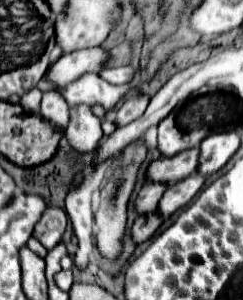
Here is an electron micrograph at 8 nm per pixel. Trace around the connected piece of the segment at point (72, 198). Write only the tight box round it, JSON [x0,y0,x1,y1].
[65,159,111,270]

